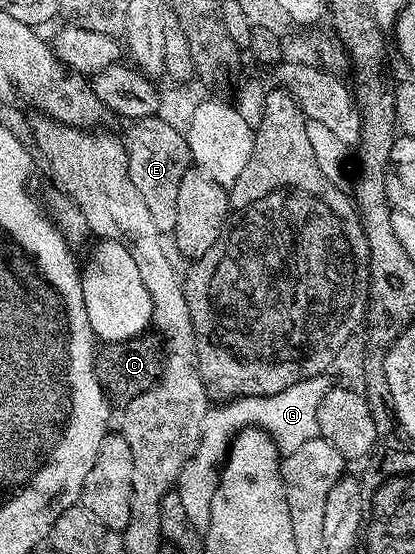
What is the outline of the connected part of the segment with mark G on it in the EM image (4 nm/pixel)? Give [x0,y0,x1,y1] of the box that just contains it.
[175,381,325,530]

